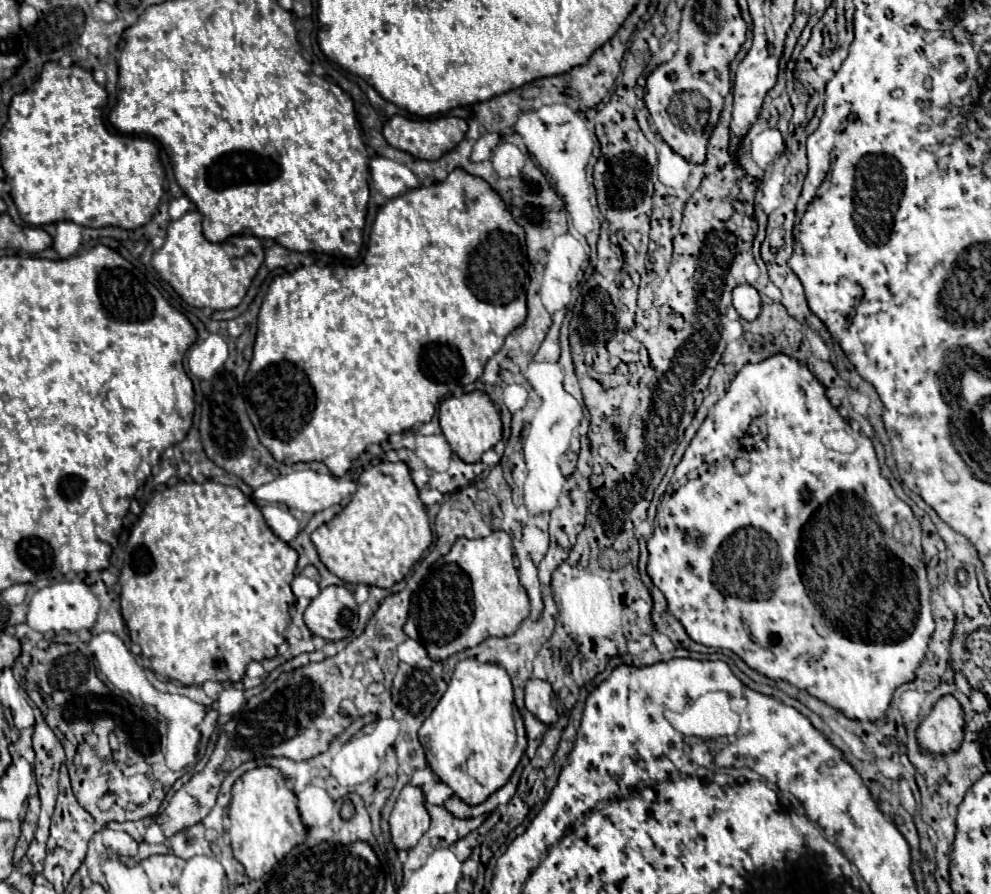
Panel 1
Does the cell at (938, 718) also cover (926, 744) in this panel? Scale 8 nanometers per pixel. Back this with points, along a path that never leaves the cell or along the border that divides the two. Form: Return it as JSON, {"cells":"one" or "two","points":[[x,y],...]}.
{"cells":"one","points":[[925,727]]}

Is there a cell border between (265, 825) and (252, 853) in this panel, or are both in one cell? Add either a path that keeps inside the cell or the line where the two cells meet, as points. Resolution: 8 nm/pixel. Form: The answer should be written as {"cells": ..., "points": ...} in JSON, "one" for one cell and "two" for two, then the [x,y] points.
{"cells":"one","points":[[254,838]]}

